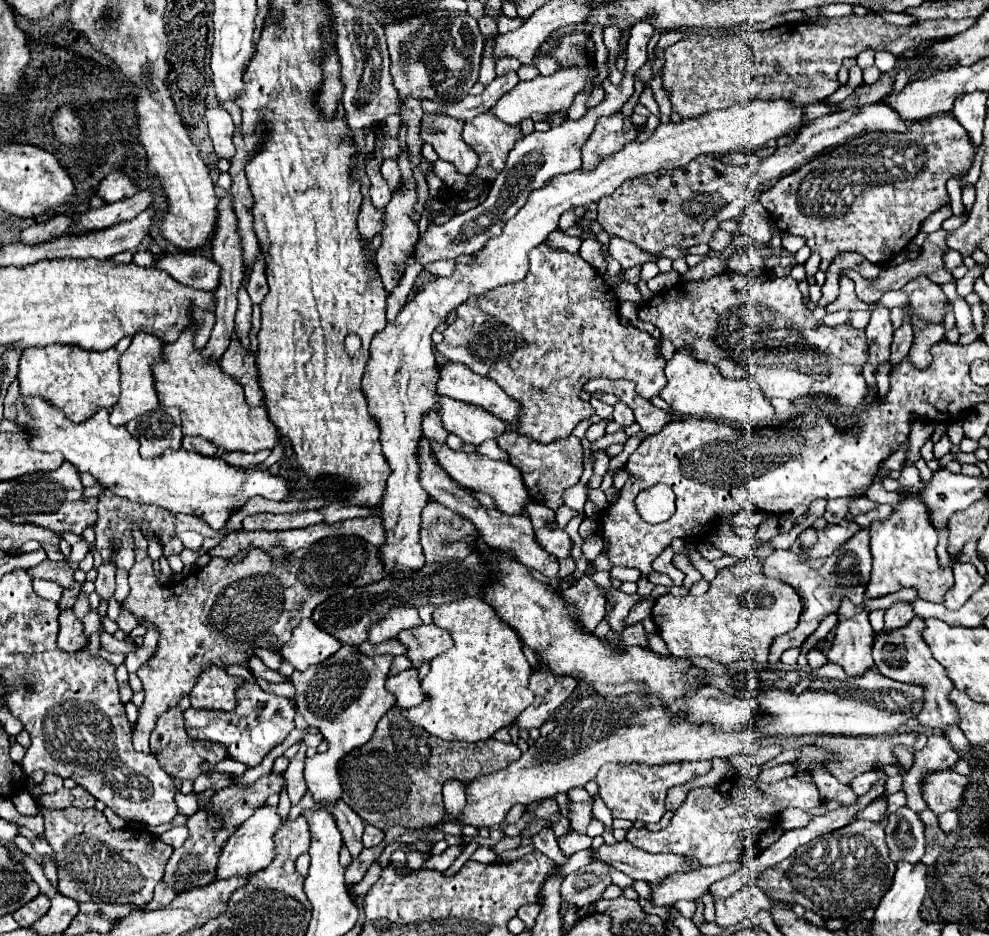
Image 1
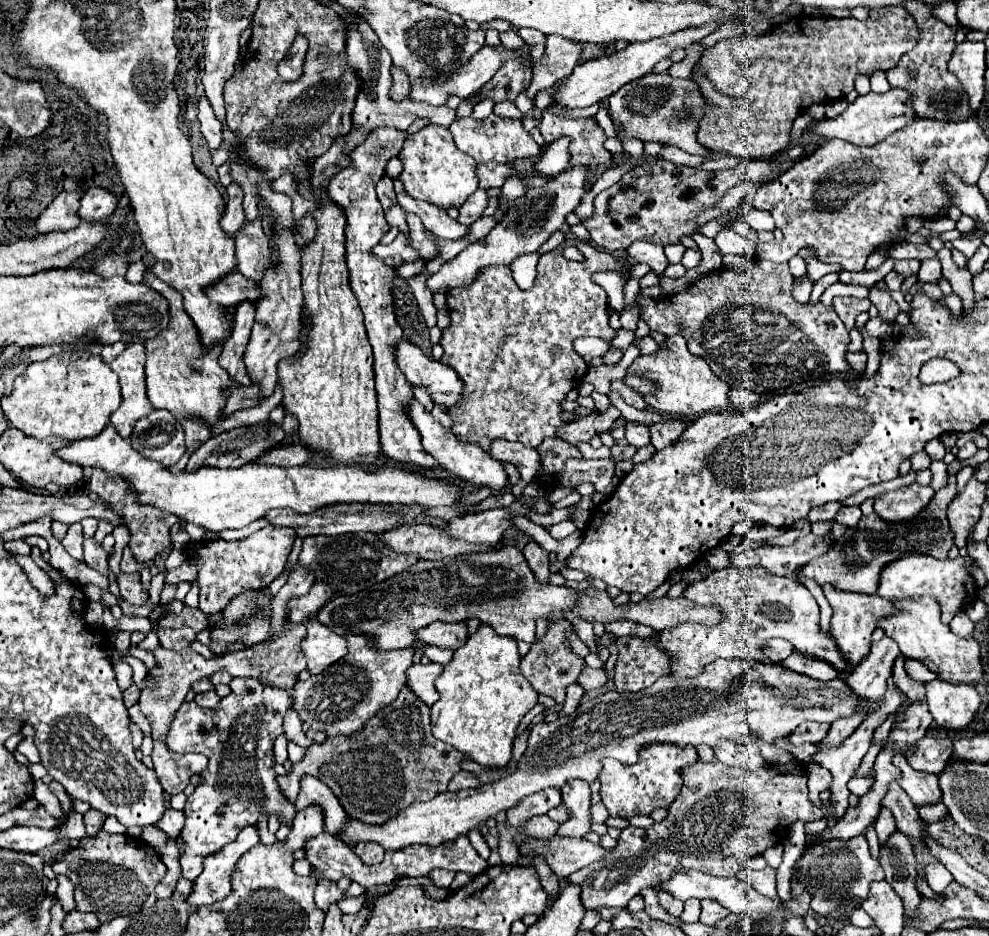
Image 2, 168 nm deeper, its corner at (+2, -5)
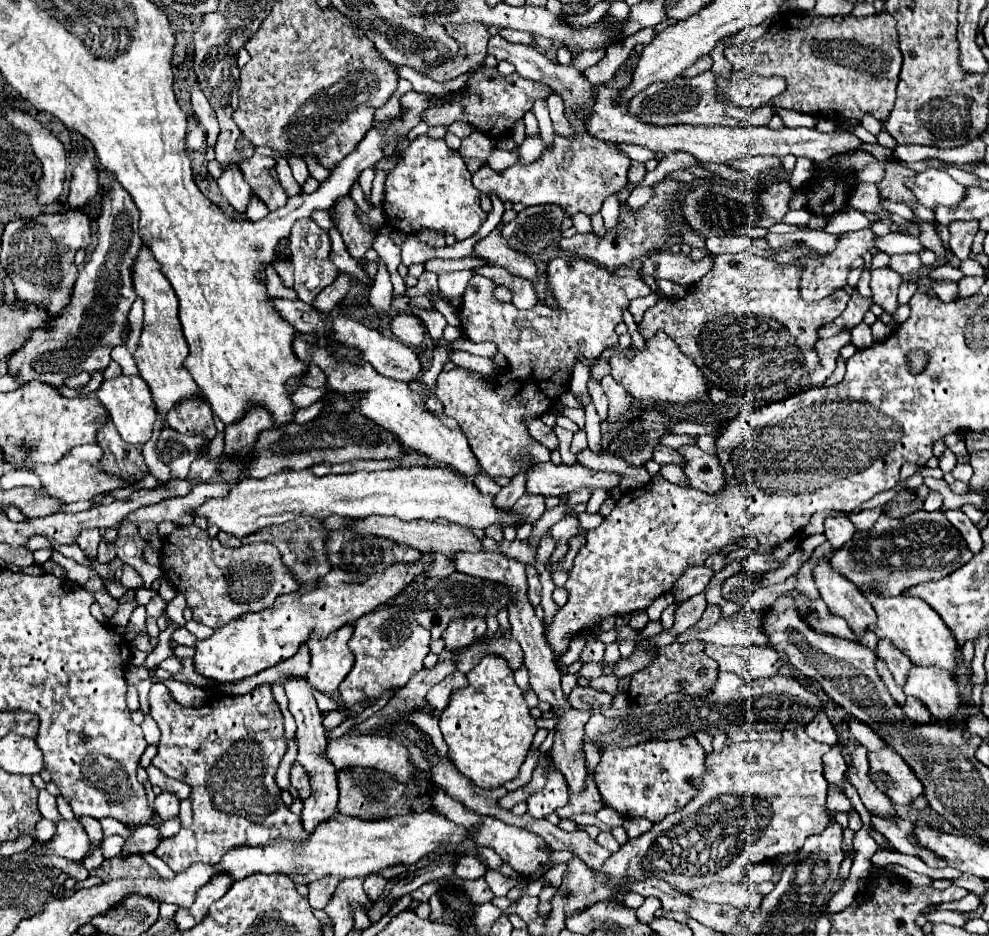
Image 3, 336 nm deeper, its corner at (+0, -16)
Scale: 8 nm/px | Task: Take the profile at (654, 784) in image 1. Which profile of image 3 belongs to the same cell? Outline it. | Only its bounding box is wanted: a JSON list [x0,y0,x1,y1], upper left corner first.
[594,736,706,822]

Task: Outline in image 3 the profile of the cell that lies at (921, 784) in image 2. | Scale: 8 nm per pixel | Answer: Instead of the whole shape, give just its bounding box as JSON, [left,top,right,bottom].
[868,748,924,804]

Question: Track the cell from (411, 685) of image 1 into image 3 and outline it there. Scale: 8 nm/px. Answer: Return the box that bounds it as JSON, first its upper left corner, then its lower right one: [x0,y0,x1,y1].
[426,672,466,712]

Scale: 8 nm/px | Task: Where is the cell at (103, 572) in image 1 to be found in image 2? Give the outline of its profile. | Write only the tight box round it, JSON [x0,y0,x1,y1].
[84,539,110,577]

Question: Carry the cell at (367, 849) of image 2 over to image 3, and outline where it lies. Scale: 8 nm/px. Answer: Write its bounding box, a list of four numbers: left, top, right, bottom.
[364,874,388,902]

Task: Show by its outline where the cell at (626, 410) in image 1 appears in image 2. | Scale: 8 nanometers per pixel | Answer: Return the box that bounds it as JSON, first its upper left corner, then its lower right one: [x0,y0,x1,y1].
[626,421,650,447]

